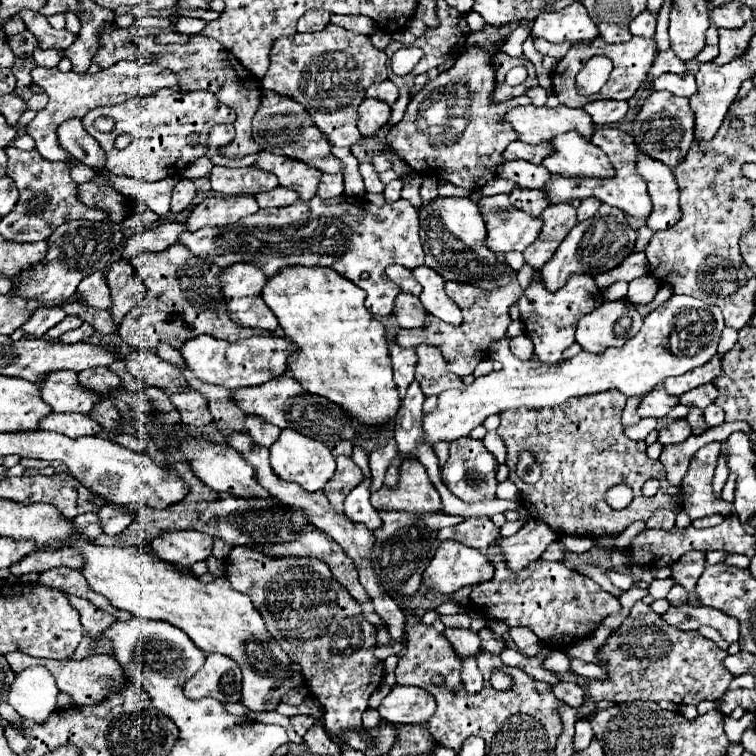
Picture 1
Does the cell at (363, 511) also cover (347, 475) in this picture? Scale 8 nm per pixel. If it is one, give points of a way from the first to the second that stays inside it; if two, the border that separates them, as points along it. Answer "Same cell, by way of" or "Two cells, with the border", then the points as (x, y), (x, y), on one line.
Two cells, with the border (344, 515), (344, 503), (347, 494), (350, 494), (353, 491), (353, 488), (356, 488), (364, 480), (364, 477)

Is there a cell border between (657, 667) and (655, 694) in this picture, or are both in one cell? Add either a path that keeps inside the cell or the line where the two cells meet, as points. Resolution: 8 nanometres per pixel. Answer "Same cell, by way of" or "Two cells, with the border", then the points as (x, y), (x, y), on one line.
Same cell, by way of (662, 681)

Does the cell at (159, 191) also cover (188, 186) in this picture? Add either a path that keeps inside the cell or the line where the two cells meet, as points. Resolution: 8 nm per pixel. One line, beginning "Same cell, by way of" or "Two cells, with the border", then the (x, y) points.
Two cells, with the border (170, 212), (170, 195), (172, 194), (173, 188), (177, 185), (177, 182), (179, 182), (181, 177)

